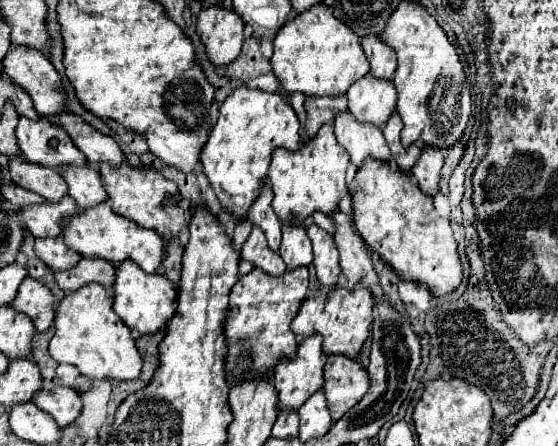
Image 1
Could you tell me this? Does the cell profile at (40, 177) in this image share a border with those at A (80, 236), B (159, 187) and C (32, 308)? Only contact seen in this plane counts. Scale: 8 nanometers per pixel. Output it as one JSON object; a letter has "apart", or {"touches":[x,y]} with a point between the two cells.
{"A":"apart","B":"apart","C":"apart"}

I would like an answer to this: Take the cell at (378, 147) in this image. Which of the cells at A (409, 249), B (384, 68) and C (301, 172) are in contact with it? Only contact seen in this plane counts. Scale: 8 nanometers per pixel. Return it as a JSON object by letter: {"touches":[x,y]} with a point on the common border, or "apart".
{"A":{"touches":[374,159]},"B":"apart","C":{"touches":[339,143]}}

